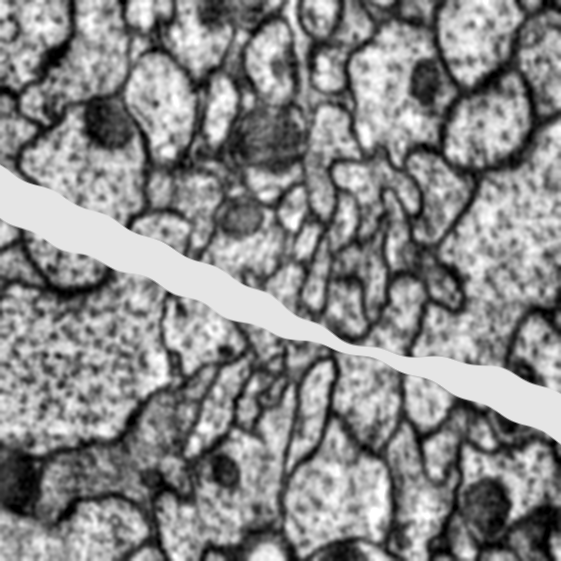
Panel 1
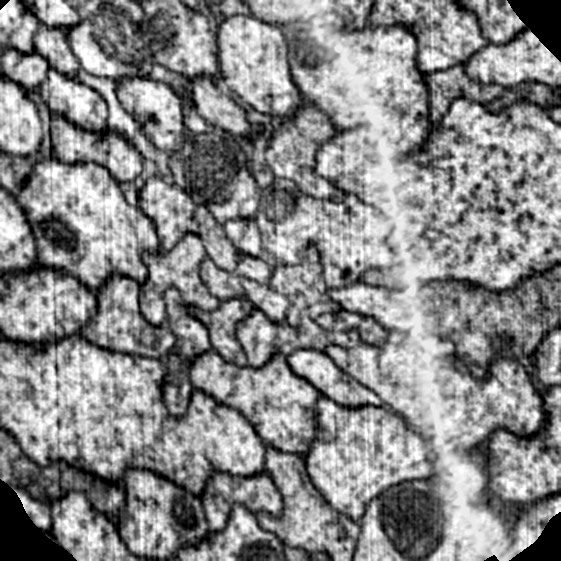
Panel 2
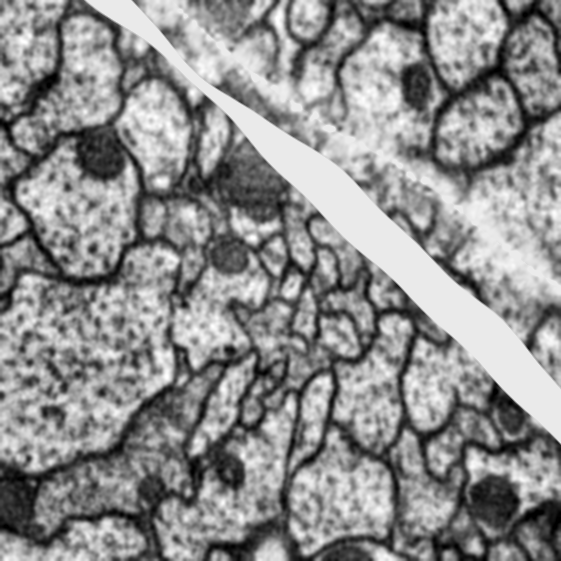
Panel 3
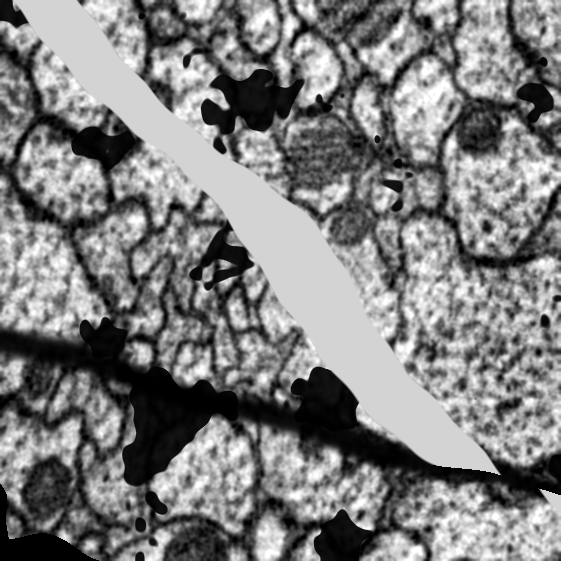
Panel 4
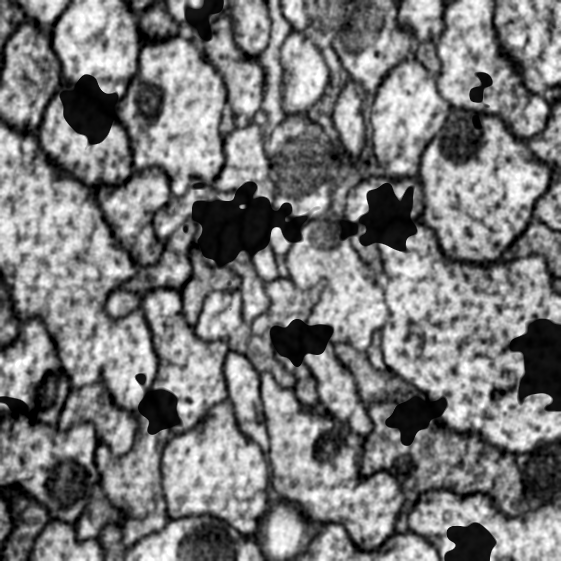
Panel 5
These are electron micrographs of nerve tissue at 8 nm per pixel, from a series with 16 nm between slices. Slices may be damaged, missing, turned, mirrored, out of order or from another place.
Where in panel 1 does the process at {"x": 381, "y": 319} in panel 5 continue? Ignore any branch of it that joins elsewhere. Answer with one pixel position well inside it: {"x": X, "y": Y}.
{"x": 197, "y": 326}

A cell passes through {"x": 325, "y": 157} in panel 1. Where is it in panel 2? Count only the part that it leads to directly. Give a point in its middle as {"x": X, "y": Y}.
{"x": 171, "y": 212}

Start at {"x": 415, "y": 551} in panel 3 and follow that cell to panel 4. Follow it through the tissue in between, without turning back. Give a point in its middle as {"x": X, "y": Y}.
{"x": 116, "y": 487}

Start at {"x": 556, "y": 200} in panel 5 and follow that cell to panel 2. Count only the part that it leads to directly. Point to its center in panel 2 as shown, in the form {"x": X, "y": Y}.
{"x": 417, "y": 0}

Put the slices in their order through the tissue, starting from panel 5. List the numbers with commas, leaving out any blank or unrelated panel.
5, 4, 3, 2, 1

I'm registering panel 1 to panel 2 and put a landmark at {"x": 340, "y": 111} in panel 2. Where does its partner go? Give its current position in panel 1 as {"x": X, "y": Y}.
{"x": 134, "y": 194}

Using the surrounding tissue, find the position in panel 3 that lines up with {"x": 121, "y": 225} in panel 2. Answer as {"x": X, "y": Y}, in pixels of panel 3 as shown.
{"x": 367, "y": 123}

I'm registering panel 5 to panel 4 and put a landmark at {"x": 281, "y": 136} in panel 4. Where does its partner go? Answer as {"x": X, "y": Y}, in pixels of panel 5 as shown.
{"x": 267, "y": 141}

